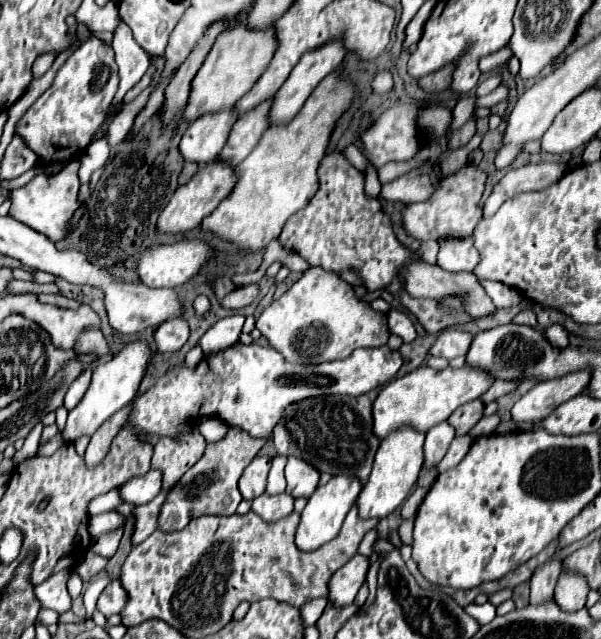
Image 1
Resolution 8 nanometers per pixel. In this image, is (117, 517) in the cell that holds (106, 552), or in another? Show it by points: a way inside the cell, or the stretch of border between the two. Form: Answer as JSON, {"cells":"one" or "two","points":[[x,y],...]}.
{"cells":"two","points":[[92,539],[98,538],[103,534],[118,529],[122,529]]}

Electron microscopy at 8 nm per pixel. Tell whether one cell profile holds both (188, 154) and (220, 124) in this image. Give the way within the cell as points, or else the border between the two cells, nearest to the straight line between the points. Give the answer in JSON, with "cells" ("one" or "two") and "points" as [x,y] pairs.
{"cells":"one","points":[[204,148]]}

